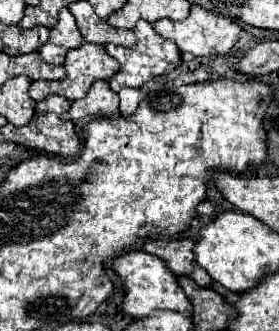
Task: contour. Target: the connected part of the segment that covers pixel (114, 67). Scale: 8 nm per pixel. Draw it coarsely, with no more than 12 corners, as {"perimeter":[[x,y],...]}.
{"perimeter":[[104,47],[70,49],[64,81],[32,81],[30,97],[86,97],[94,81],[110,79],[120,63]]}

